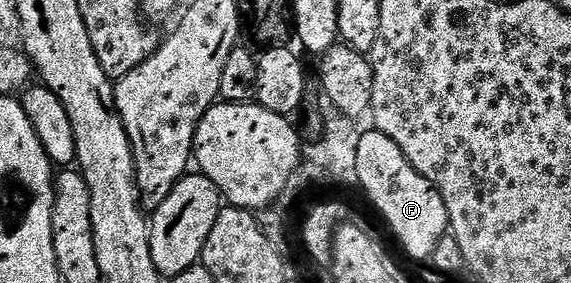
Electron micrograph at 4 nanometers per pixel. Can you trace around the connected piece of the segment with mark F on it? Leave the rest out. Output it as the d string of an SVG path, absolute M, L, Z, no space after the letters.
M373 129L363 130L356 152L354 174L357 186L362 186L362 191L370 198L371 205L382 214L383 221L390 226L390 231L398 238L399 245L412 258L429 260L436 245L440 244L440 239L444 238L450 230L448 209L438 190L424 177L420 177L420 173L416 173L416 169L412 169L408 157L404 157L404 153L400 153L400 145L396 145L396 141L392 141L392 137L384 137L384 133Z

